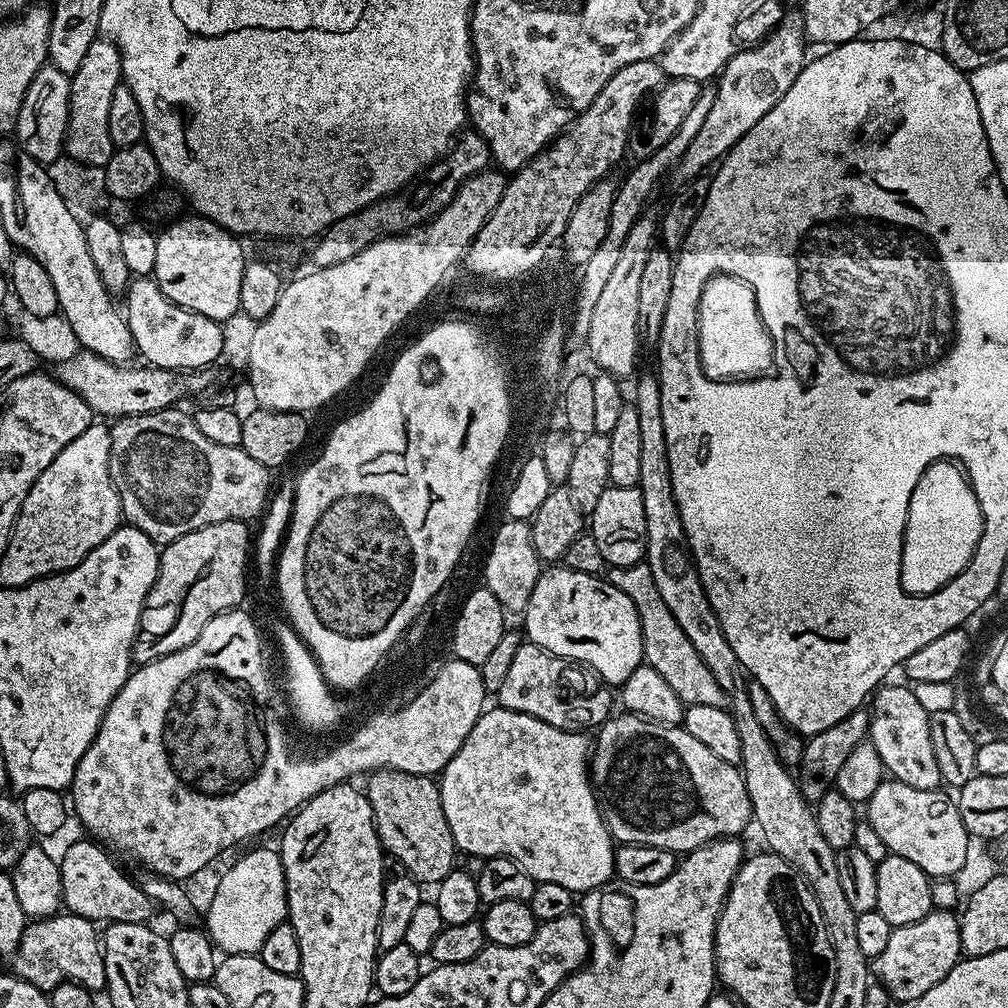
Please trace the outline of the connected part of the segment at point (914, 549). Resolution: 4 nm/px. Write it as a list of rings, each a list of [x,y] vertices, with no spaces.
[[[948,459],[928,464],[911,492],[905,520],[900,585],[910,596],[927,596],[969,564],[984,529],[981,507],[964,470]]]

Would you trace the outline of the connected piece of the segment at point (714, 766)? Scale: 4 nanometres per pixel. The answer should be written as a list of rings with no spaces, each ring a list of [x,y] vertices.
[[[613,714],[600,725],[590,752],[590,775],[600,801],[600,814],[613,841],[620,844],[662,846],[687,854],[721,838],[736,838],[753,819],[752,803],[746,794],[744,773],[737,765],[722,762],[718,754],[702,746],[682,726],[659,724],[643,716]]]

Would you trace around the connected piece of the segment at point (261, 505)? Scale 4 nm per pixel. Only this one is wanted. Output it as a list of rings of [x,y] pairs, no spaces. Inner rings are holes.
[[[173,406],[165,408],[162,412],[147,412],[146,414],[138,414],[137,416],[122,416],[111,425],[110,478],[114,482],[116,493],[120,499],[120,511],[123,519],[131,527],[142,530],[151,540],[157,542],[177,540],[178,538],[182,538],[182,534],[190,534],[194,530],[202,530],[202,526],[210,526],[214,522],[226,522],[227,520],[252,522],[252,519],[256,515],[259,517],[265,511],[266,505],[269,503],[270,486],[268,490],[268,476],[270,476],[270,469],[262,466],[262,462],[254,462],[254,458],[250,458],[250,454],[246,454],[241,447],[218,446],[218,442],[210,442],[210,438],[205,438],[202,430],[198,430],[195,419],[189,413],[187,416],[186,413],[179,412],[178,409],[179,407]]]

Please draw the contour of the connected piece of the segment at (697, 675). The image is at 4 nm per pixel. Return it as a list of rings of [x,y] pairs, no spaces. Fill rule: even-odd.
[[[647,562],[621,568],[609,567],[606,578],[614,586],[618,586],[618,590],[622,590],[622,594],[626,594],[630,602],[634,602],[634,610],[638,610],[638,622],[642,626],[644,664],[662,674],[662,679],[672,687],[674,694],[678,694],[678,698],[685,706],[705,704],[725,707],[724,692],[718,686],[714,674],[710,674],[706,662],[702,662],[702,658],[698,656],[698,650],[690,646],[690,638],[686,638],[678,622],[674,622],[674,614],[670,614],[666,602],[662,602],[662,594],[658,594],[658,586],[654,586],[654,574],[650,574]]]

